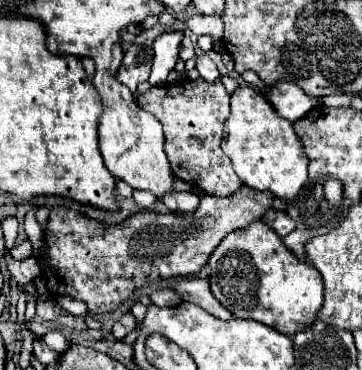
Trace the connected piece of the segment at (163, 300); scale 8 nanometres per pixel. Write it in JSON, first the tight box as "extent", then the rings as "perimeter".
{"extent":[149,288,181,306],"perimeter":[[[167,288],[151,292],[149,298],[151,298],[151,302],[153,302],[155,306],[177,306],[177,304],[181,304],[181,298],[179,298],[175,292],[167,290]]]}

